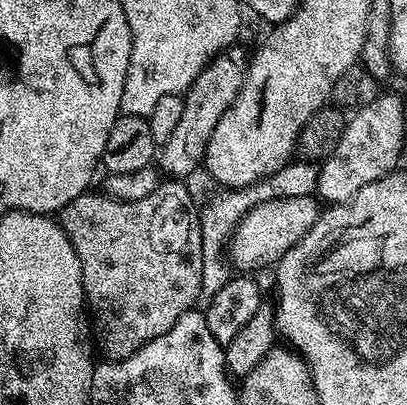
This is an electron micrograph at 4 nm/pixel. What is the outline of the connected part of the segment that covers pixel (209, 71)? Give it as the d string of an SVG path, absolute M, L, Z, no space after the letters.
M234 45L212 59L195 77L194 84L185 96L180 121L176 121L176 129L172 129L172 133L160 147L160 167L165 174L166 171L170 174L167 176L186 177L182 175L190 175L197 167L203 166L208 141L220 117L224 117L226 110L236 101L242 82L246 80L247 66L247 56L242 56L241 49Z

